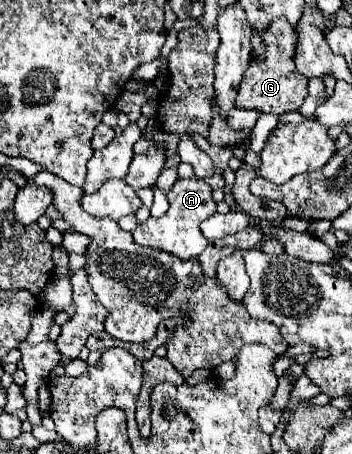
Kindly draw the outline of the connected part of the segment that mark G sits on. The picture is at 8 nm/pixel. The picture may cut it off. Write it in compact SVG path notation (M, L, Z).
M276 18L262 34L266 52L260 60L252 60L240 86L236 88L236 108L250 108L266 114L298 112L304 98L308 96L308 78L300 74L294 66L294 50L298 46L298 36L288 22L288 18Z

